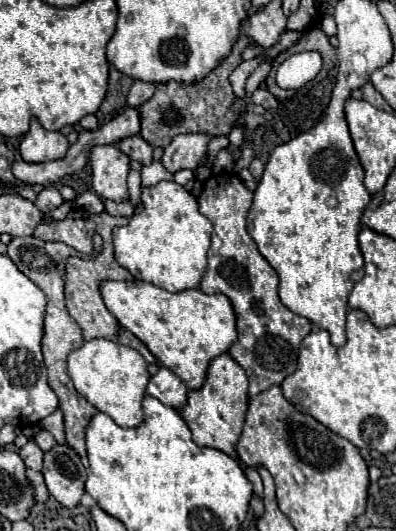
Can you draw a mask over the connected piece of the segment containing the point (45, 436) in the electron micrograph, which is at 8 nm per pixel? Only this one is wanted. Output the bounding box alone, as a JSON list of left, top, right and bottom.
[33,430,55,452]

